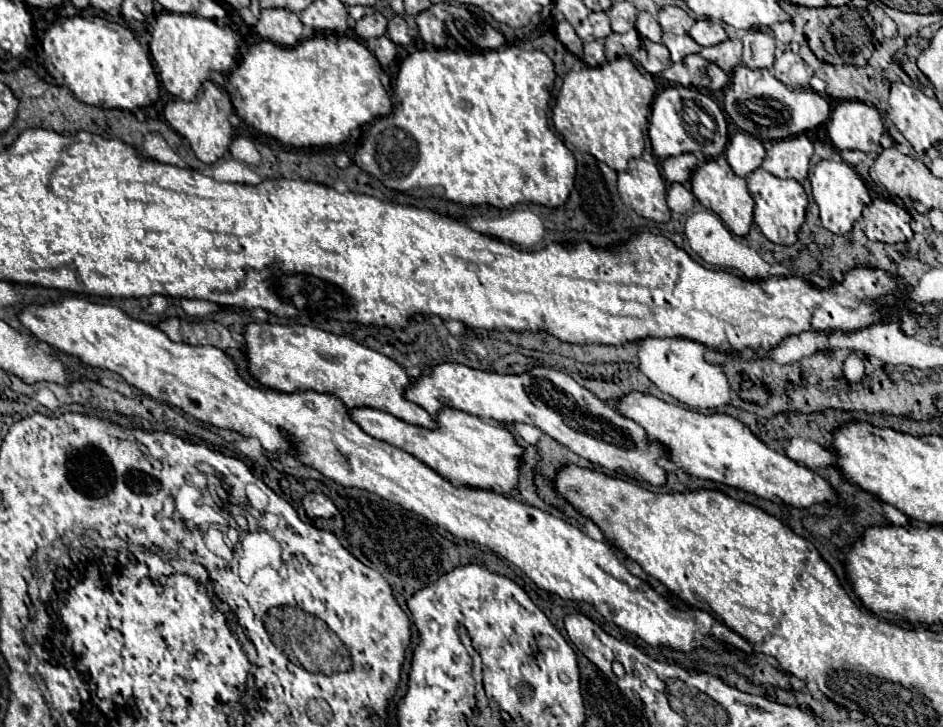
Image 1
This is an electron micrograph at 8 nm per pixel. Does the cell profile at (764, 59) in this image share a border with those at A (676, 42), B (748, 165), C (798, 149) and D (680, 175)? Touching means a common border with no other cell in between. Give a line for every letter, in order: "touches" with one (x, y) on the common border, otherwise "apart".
A: apart
B: apart
C: apart
D: apart

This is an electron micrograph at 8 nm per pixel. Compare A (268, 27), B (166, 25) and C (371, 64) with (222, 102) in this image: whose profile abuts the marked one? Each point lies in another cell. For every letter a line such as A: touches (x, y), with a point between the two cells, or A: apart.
A: apart
B: touches (194, 95)
C: touches (231, 101)

